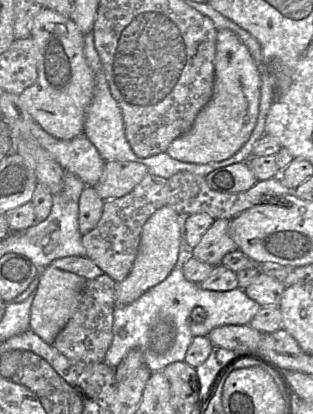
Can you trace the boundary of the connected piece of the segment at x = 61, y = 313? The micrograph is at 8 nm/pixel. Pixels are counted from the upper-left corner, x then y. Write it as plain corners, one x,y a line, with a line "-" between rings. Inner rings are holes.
47,266
39,273
39,284
31,306
30,329
52,345
57,335
74,314
86,279
74,273

